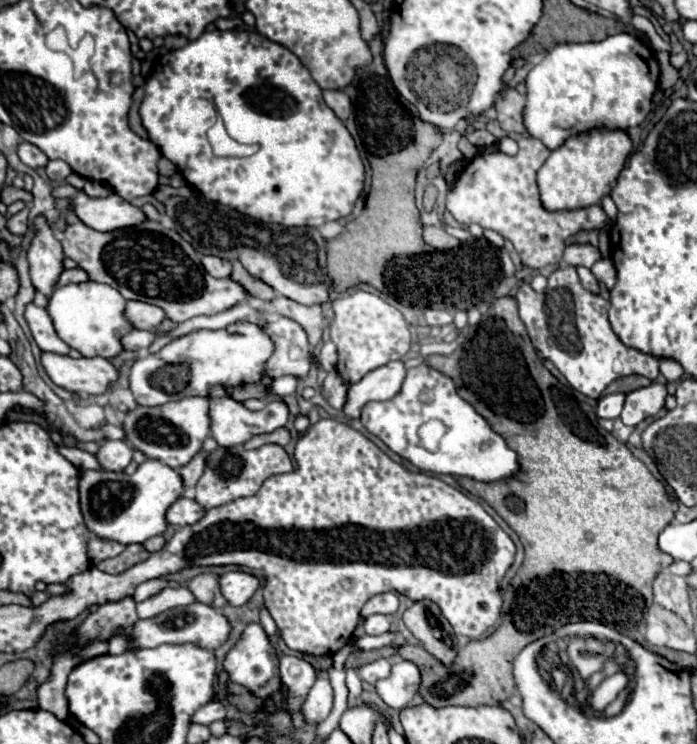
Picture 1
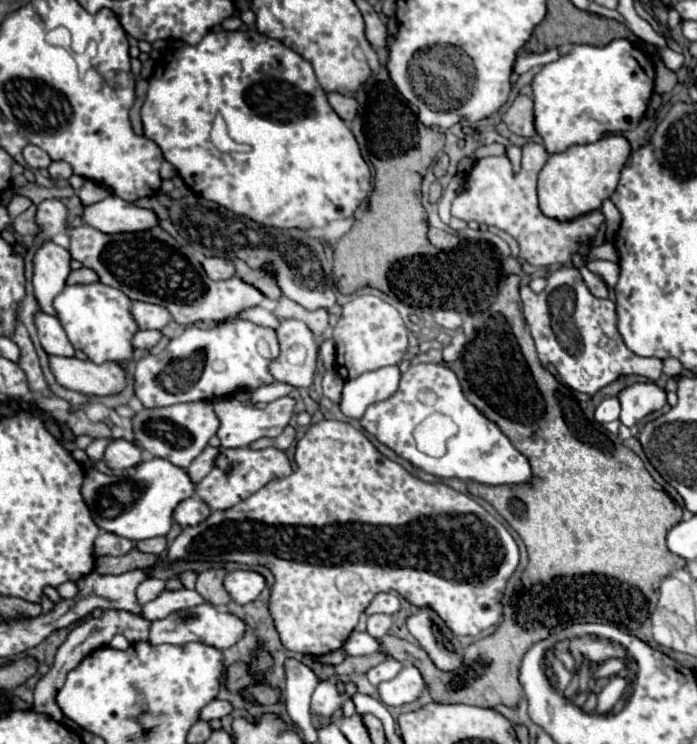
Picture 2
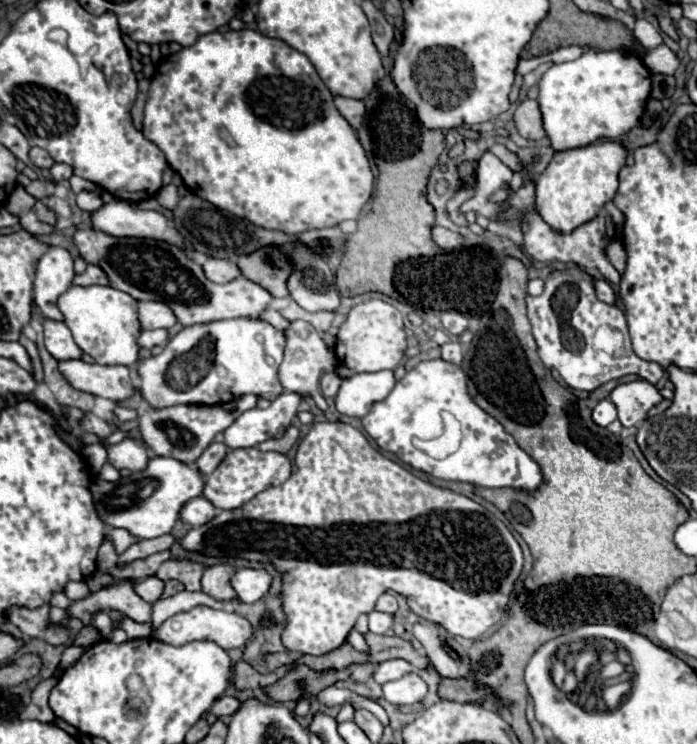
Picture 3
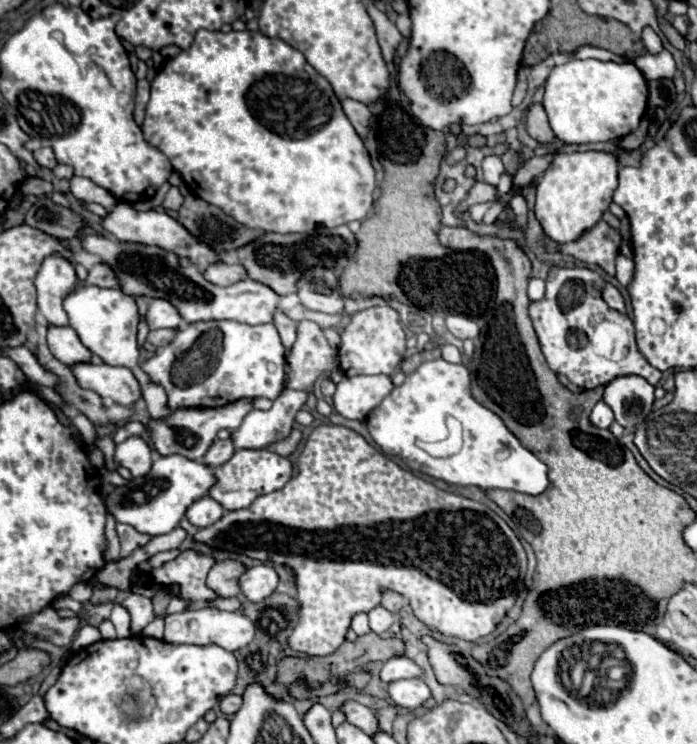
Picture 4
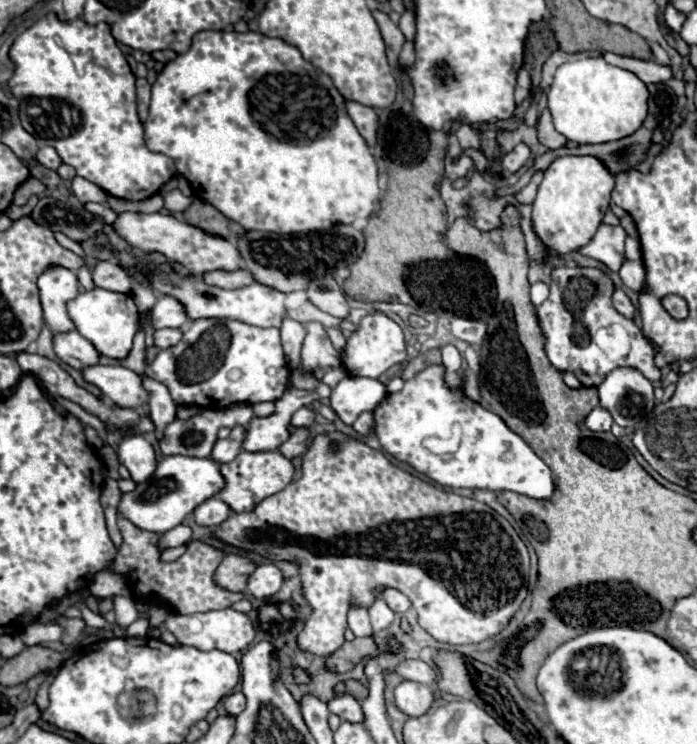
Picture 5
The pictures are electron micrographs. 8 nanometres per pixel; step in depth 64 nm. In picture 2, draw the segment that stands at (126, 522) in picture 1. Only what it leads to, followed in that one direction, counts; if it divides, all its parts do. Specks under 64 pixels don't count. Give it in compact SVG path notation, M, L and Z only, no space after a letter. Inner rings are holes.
M152 458L136 466L132 476L106 476L98 470L86 470L82 496L98 528L132 542L166 536L172 526L172 512L178 502L194 494L194 484L188 474L162 458Z

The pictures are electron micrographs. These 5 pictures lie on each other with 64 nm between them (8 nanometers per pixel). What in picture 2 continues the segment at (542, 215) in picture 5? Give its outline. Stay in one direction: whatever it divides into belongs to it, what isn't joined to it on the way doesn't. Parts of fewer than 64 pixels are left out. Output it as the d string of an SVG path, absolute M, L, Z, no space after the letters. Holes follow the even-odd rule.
M620 134L602 136L592 144L570 146L564 152L550 154L548 162L538 174L538 202L540 210L558 220L572 220L594 208L600 208L602 200L610 198L618 186L620 170L630 156L630 144Z

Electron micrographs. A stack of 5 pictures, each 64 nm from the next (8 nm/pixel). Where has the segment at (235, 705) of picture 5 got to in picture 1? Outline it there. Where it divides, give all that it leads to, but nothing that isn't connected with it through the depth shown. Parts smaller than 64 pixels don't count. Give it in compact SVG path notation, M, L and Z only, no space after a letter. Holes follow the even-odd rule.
M208 702L192 714L192 724L210 726L214 720L224 720L224 716L226 716L226 710L220 702Z

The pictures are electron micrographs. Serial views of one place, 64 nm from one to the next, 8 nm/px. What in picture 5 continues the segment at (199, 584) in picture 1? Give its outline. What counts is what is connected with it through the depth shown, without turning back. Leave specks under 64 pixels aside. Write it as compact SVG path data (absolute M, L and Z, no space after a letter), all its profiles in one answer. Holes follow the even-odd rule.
M230 554L216 568L214 582L216 582L216 586L220 586L228 592L244 592L246 590L246 580L248 580L248 576L252 574L254 568L256 566L252 562L248 562L246 558Z

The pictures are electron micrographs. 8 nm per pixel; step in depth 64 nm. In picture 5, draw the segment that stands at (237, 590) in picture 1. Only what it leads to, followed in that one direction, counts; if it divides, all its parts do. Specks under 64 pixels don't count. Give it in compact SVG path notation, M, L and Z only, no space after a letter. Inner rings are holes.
M274 564L256 566L256 570L248 576L248 592L258 600L270 598L280 590L280 586L282 586L282 572Z

